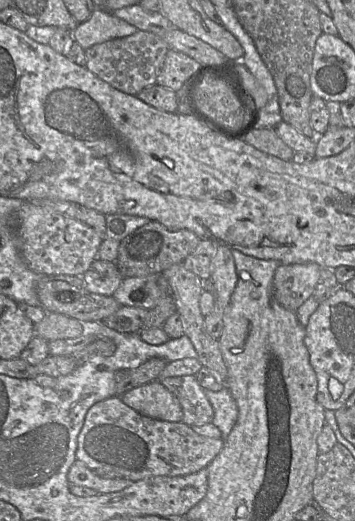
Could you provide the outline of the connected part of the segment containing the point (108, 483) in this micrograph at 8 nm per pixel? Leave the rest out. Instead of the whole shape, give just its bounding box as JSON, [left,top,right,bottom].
[67,460,132,494]

